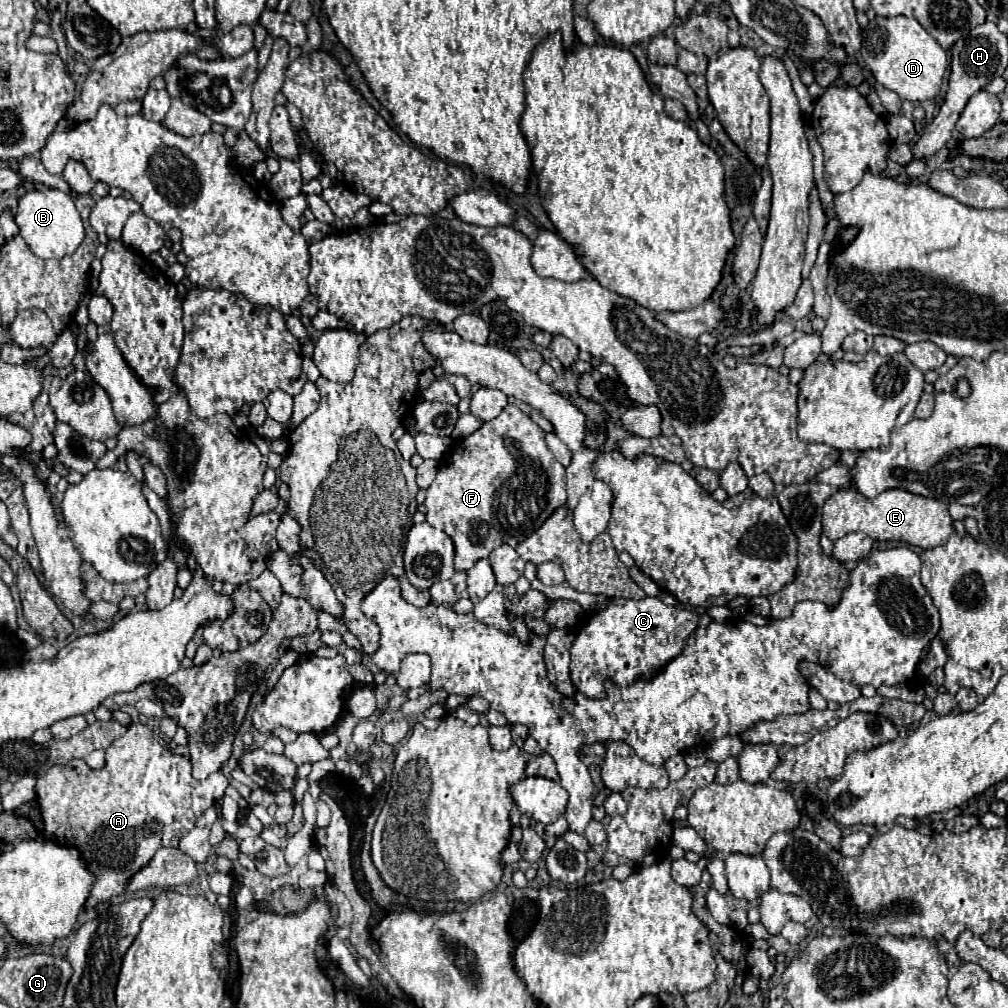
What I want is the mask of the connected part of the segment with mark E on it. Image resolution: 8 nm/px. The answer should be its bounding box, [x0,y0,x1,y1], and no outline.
[823,487,955,549]

